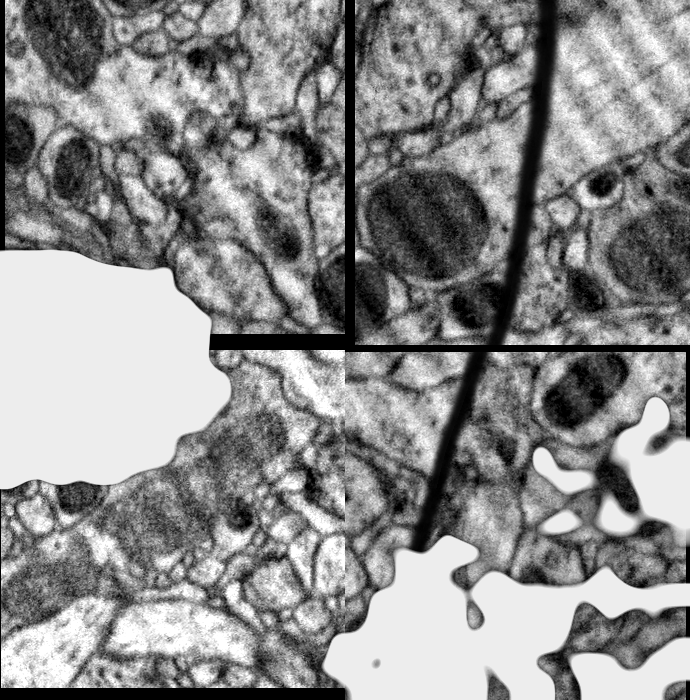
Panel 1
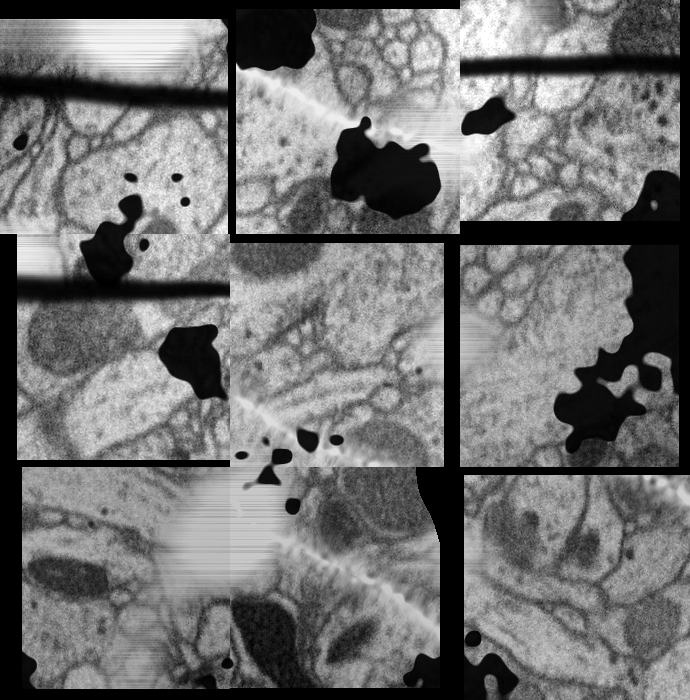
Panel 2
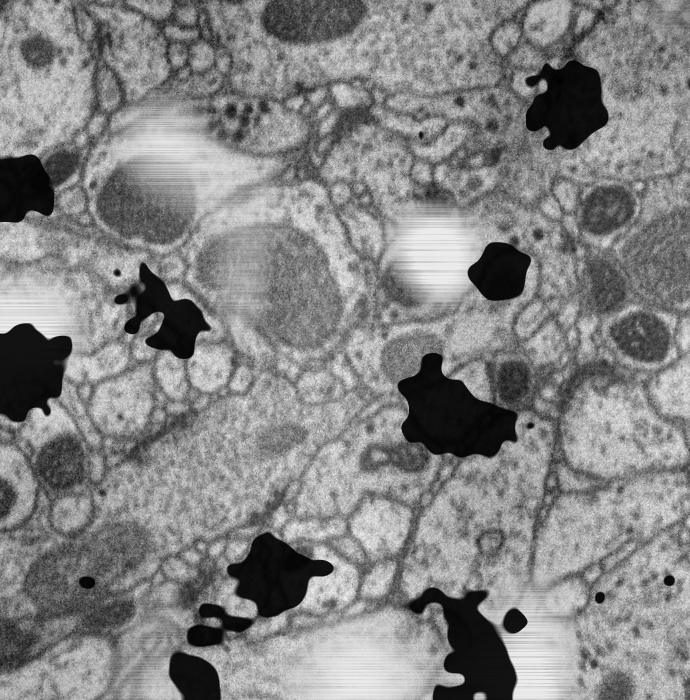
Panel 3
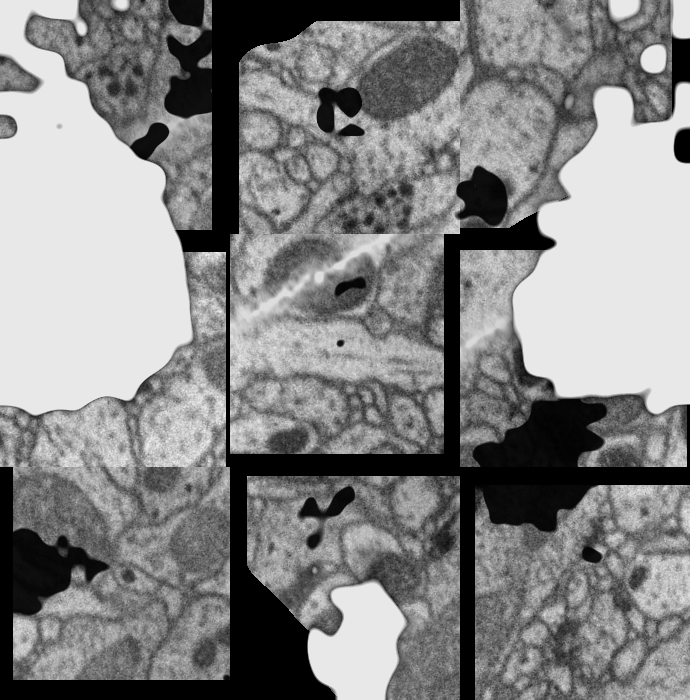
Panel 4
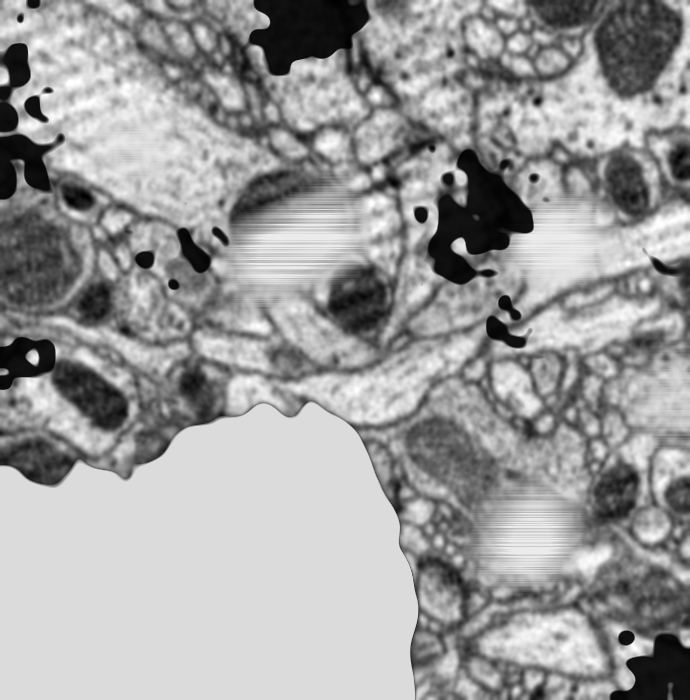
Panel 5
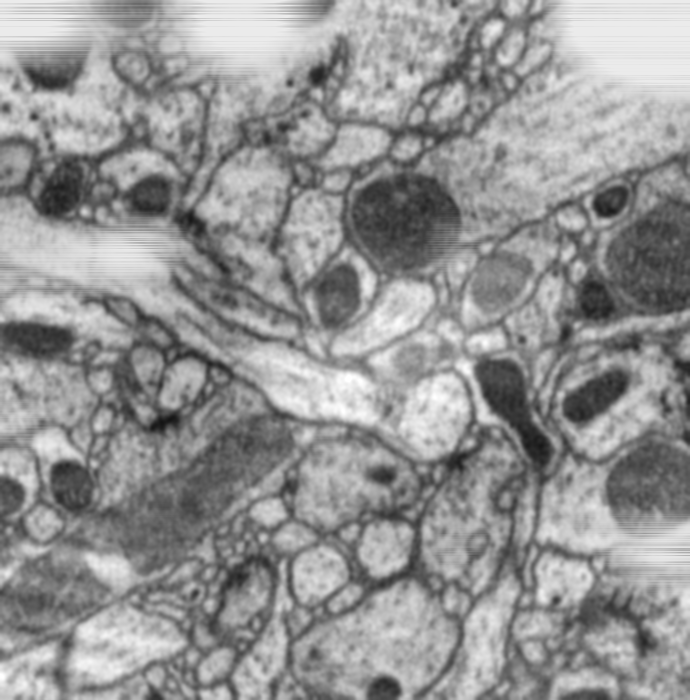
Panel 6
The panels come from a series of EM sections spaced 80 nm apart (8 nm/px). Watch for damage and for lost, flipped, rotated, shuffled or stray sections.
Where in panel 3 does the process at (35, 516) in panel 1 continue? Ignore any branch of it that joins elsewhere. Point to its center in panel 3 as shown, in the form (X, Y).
(70, 514)

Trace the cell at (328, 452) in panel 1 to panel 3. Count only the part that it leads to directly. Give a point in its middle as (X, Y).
(387, 455)

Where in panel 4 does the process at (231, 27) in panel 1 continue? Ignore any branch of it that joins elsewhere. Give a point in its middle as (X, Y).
(323, 160)

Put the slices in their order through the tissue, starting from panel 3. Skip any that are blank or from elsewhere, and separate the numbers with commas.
3, 4, 2, 6, 5, 1

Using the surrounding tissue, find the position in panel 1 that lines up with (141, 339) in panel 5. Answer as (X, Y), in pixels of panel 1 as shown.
(539, 329)

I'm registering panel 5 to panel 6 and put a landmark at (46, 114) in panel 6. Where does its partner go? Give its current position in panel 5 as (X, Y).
(643, 114)

